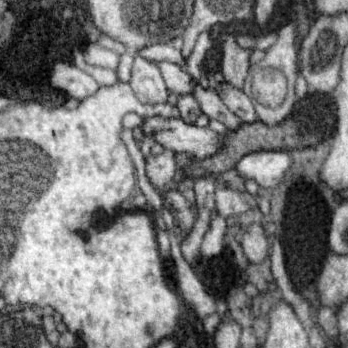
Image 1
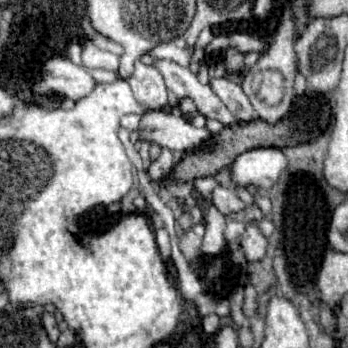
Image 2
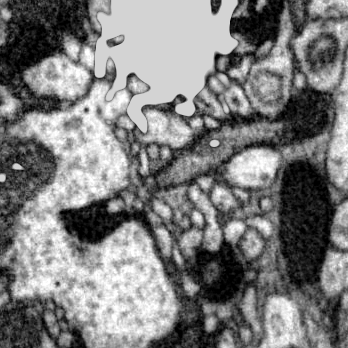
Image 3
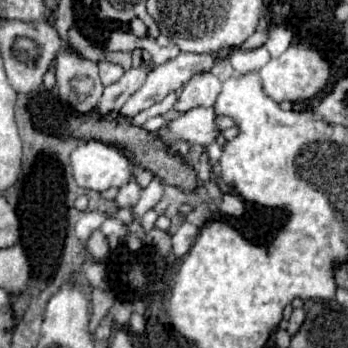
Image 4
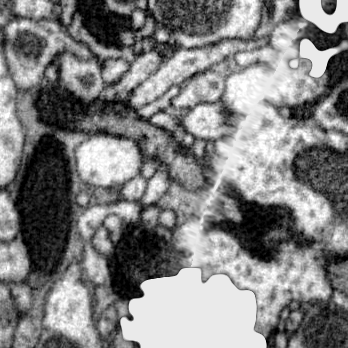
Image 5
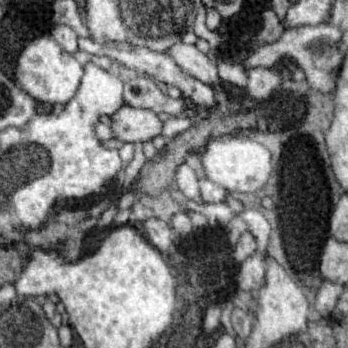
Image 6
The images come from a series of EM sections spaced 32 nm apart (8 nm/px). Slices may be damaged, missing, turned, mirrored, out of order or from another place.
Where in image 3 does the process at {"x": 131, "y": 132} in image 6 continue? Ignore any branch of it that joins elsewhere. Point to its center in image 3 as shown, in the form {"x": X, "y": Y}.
{"x": 155, "y": 127}

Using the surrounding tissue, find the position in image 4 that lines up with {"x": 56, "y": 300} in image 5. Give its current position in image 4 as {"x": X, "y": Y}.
{"x": 54, "y": 304}

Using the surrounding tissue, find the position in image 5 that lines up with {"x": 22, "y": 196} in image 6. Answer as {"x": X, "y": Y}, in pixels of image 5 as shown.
{"x": 323, "y": 200}

